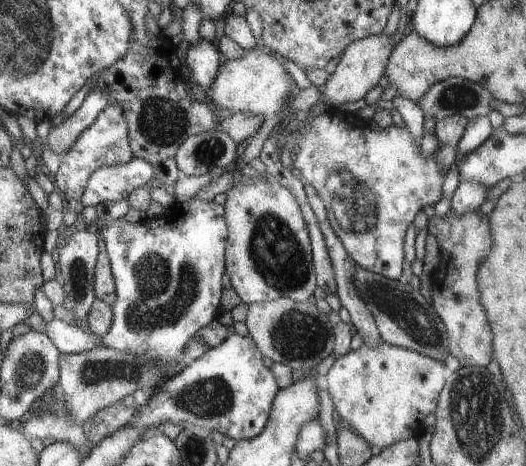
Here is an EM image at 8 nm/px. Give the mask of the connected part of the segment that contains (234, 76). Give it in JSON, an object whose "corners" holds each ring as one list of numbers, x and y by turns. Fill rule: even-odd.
{"corners":[[257,48,246,50,238,59,227,59,221,66,218,77,208,90,208,102,215,103,220,109,231,112,250,112,265,118,278,114,281,107,287,106,292,84,295,83,289,72,273,56]]}

